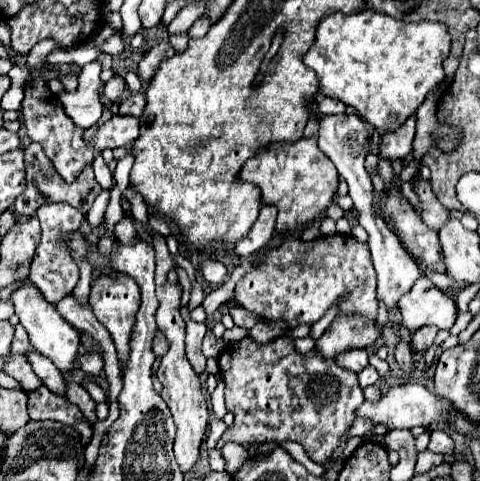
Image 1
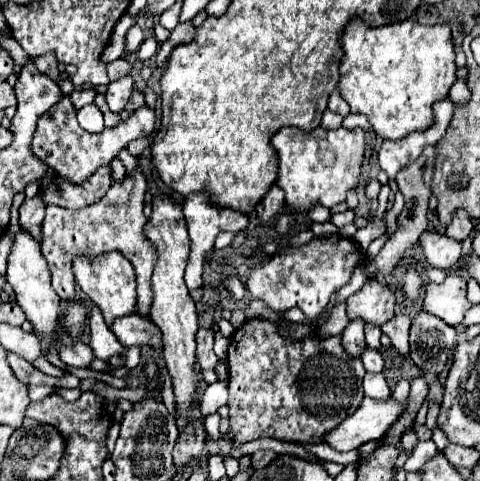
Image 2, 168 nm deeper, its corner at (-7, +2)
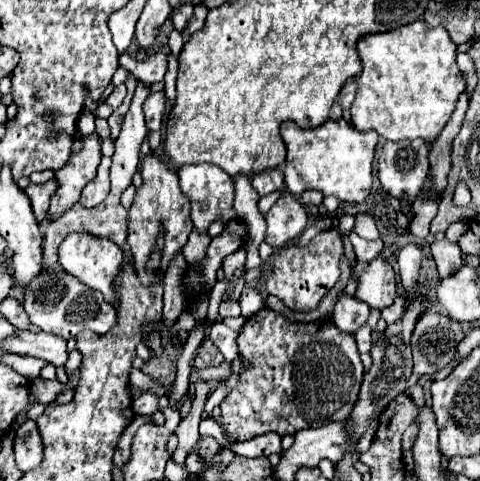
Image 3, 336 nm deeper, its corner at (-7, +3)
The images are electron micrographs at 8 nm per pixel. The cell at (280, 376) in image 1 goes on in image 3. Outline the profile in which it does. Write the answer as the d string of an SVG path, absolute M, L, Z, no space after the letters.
M262 308L244 322L238 334L238 354L250 366L242 370L242 374L238 376L238 384L228 392L228 396L220 404L220 424L230 442L244 442L266 432L286 436L296 434L304 428L322 426L332 420L344 420L350 416L358 402L364 366L356 350L354 336L340 332L330 320L296 324L270 308Z

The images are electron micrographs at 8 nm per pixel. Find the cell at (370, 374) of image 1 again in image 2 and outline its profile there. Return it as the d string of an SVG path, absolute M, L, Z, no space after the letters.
M366 347L360 359L362 359L366 371L370 371L370 373L380 373L384 369L384 359L382 359L382 355L376 349Z

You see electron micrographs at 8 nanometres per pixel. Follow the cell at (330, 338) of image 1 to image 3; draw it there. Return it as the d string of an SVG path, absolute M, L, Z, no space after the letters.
M382 256L372 260L368 264L368 268L364 270L364 274L358 278L356 298L366 302L370 308L376 308L376 310L384 310L384 308L394 304L396 276L394 276L392 266Z

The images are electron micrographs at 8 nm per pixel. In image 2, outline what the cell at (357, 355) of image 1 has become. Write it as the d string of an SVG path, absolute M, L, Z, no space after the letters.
M362 319L350 321L346 325L346 329L342 331L342 345L344 345L344 349L352 357L360 357L362 355L362 351L366 349L366 341L364 341L364 321Z

